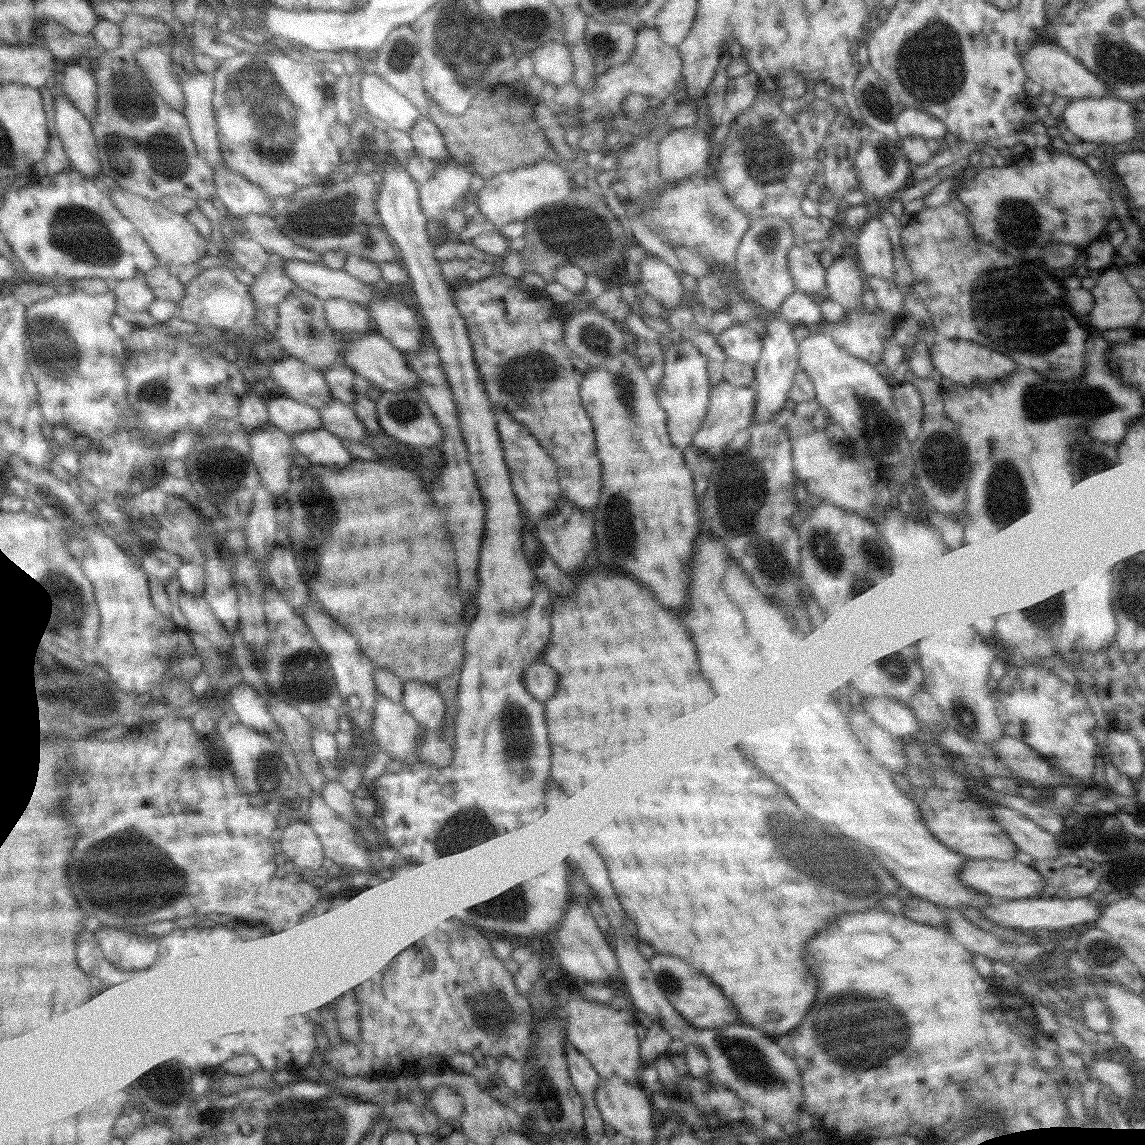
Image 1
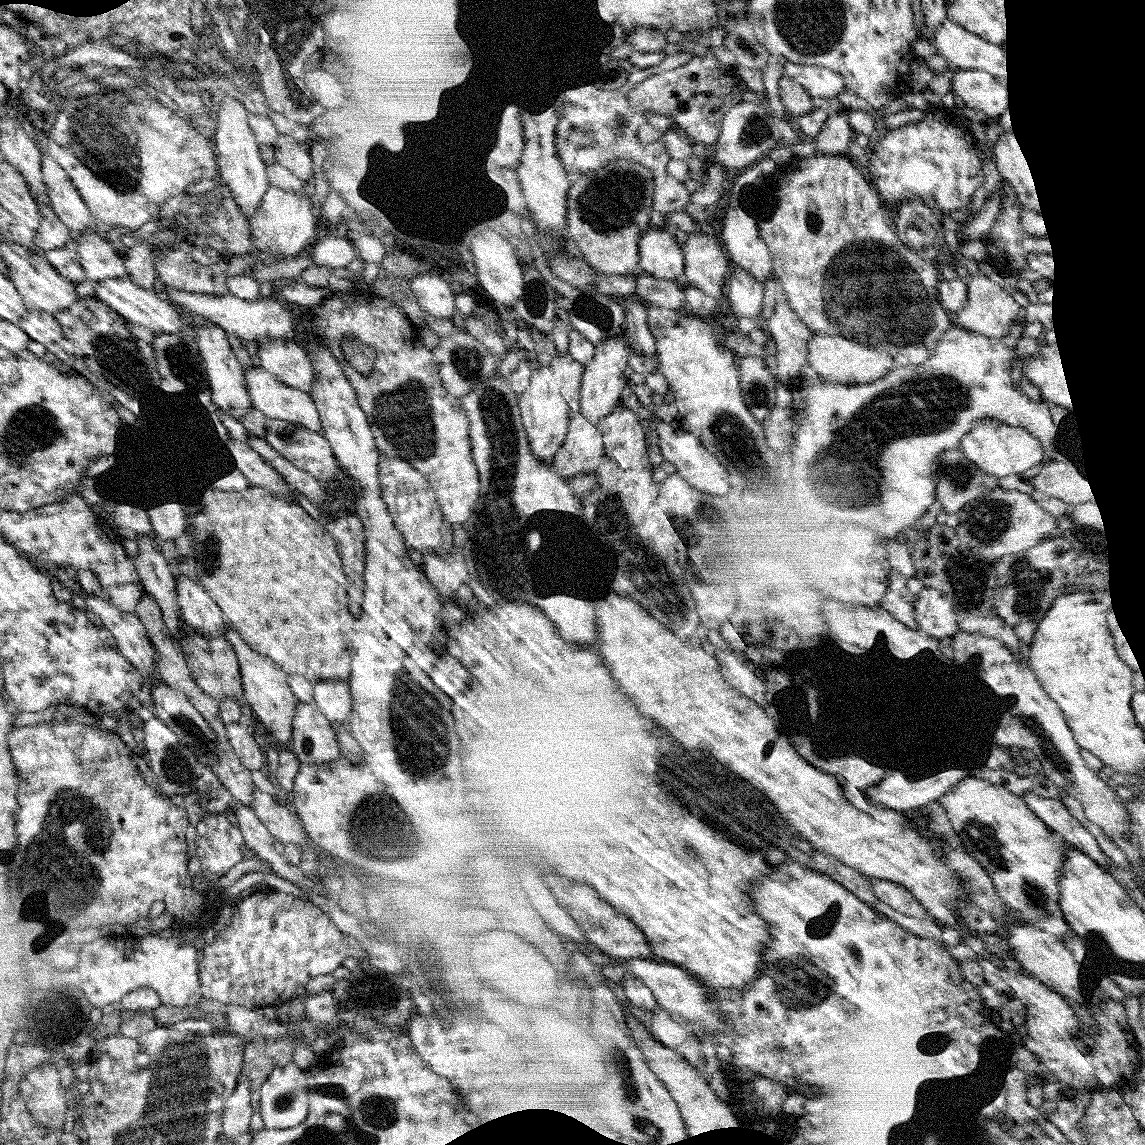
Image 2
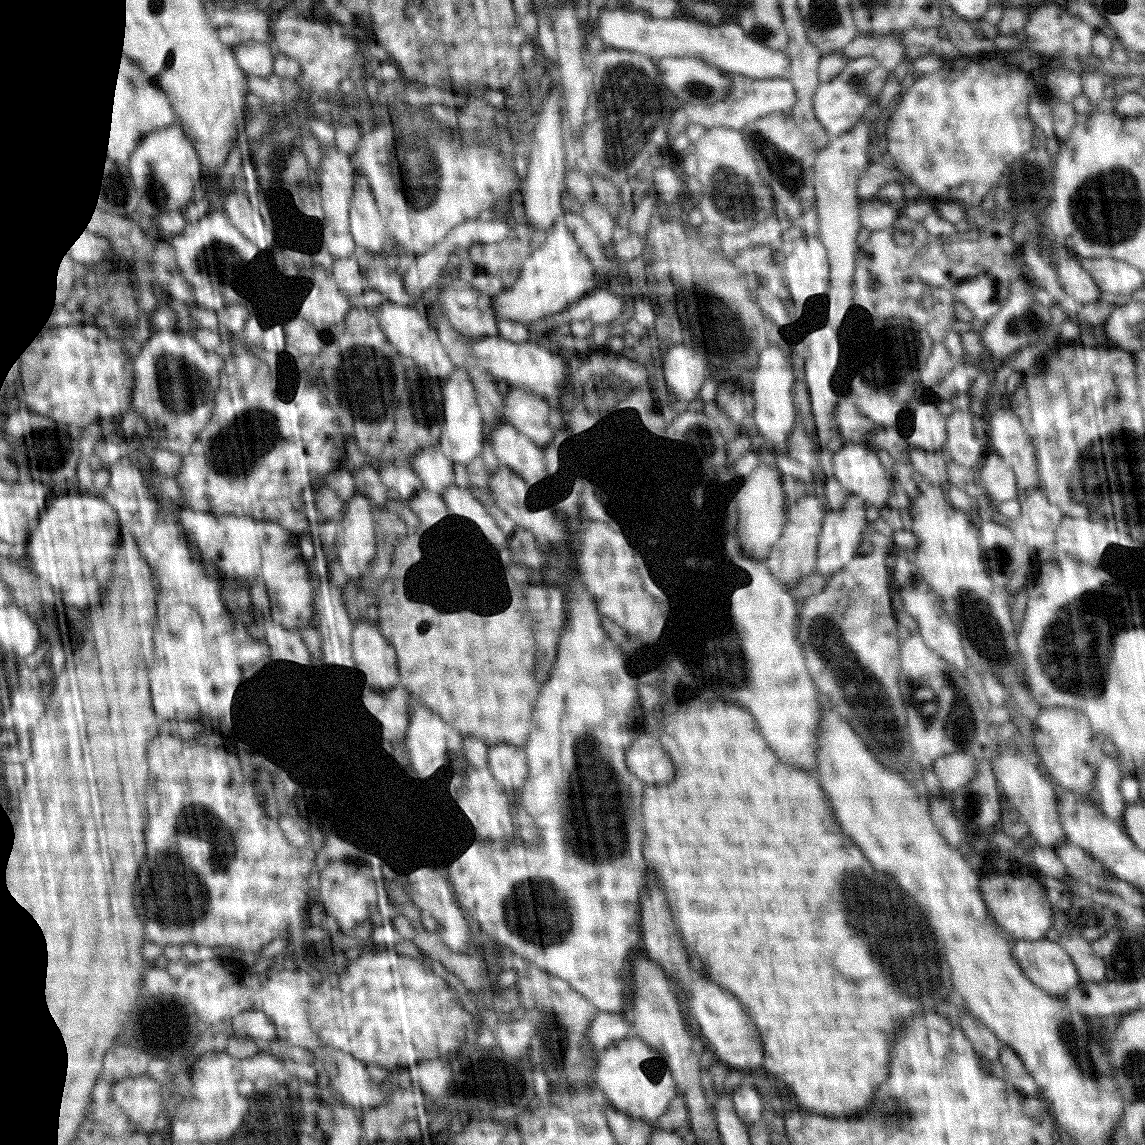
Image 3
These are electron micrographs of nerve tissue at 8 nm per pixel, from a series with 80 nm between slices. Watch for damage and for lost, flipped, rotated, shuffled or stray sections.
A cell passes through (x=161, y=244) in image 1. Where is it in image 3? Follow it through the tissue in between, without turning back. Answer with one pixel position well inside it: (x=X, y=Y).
(x=317, y=299)

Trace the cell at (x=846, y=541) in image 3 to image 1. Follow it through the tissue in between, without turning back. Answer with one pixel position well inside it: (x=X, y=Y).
(x=776, y=369)

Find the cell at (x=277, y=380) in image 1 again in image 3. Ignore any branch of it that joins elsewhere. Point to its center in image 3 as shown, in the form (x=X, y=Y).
(x=436, y=470)

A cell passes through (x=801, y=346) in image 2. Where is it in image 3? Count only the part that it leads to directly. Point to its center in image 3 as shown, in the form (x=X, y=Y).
(x=1040, y=521)

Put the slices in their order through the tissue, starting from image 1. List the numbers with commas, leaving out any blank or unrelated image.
1, 2, 3

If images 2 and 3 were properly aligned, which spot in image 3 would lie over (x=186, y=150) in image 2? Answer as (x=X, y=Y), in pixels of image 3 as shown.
(x=492, y=182)

